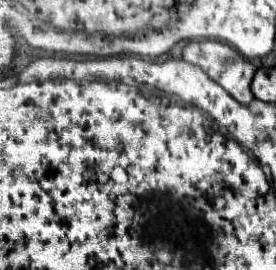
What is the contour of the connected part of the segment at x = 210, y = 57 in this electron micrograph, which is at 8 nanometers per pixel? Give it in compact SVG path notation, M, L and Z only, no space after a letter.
M192 41L184 47L184 61L200 67L212 81L222 85L238 103L248 105L254 95L250 91L256 67L242 59L238 51L220 41Z

